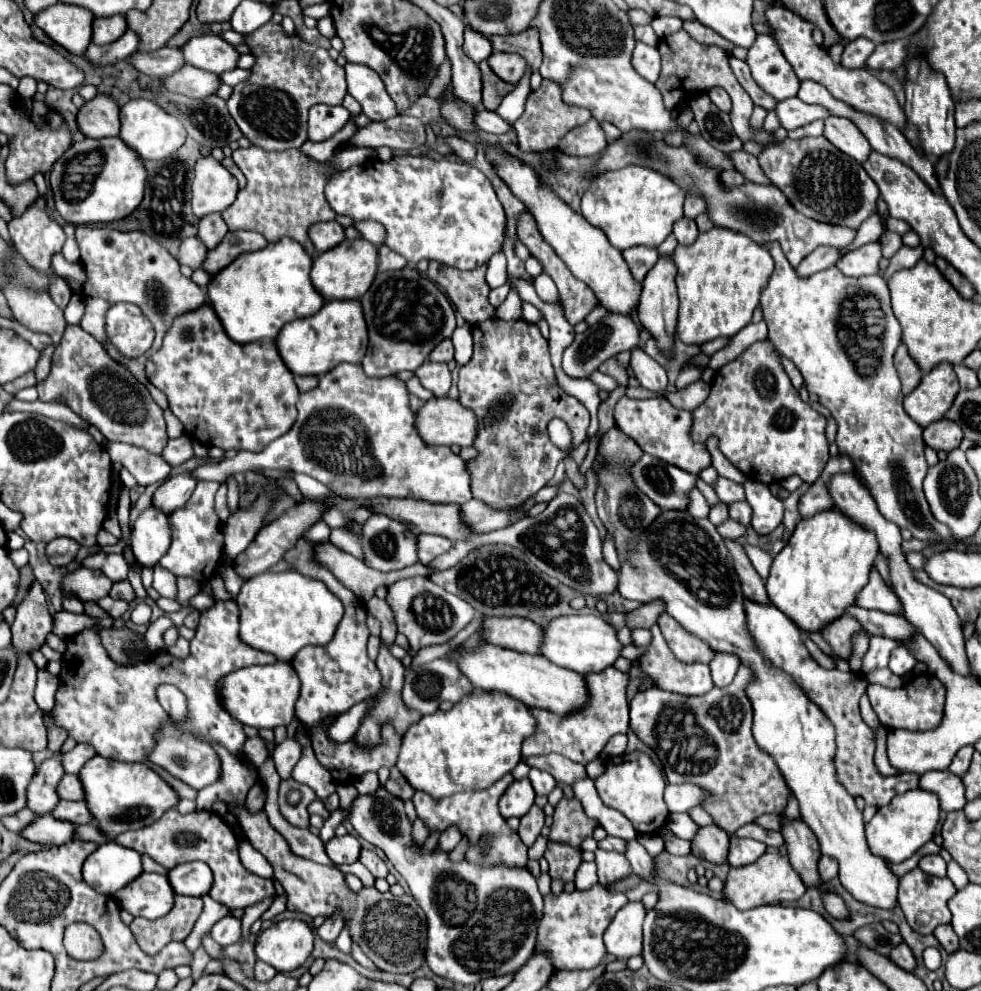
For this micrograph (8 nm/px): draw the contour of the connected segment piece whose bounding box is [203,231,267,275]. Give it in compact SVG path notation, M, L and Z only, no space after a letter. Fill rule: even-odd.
M229 231L225 239L207 253L207 259L203 261L203 269L209 275L219 273L223 267L227 267L233 259L237 259L241 253L257 251L267 245L267 239L255 231Z

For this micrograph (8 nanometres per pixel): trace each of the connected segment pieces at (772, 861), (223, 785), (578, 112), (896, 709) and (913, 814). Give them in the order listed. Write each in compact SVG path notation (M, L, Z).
M777 851L773 853L763 853L763 857L759 857L759 861L755 861L753 865L745 865L745 867L737 867L729 871L729 877L725 881L725 901L733 903L737 909L753 909L759 905L771 905L771 903L781 903L781 901L797 901L801 899L805 893L803 881L797 875L797 871L791 867L789 857L781 855Z
M209 741L209 745L219 755L223 773L221 773L219 781L215 781L213 785L199 791L197 809L207 809L209 811L213 801L217 801L217 799L221 799L229 805L243 803L247 791L257 783L257 771L253 771L247 765L243 765L243 769L241 769L241 761L231 757L231 753L227 753L227 749L223 749L221 745L215 745L213 741Z
M543 81L541 87L527 97L525 111L513 123L513 129L519 137L519 147L523 151L547 151L547 149L557 147L563 135L567 135L573 127L583 125L587 119L591 119L591 113L587 113L587 109L579 109L579 107L571 107L563 103L561 87L557 83Z
M923 673L911 681L911 685L889 689L883 685L867 685L867 695L873 711L887 729L909 729L909 731L927 731L941 723L943 705L945 705L945 687L931 673Z
M911 789L907 793L901 793L899 797L893 797L893 801L885 807L879 807L875 817L865 825L871 853L891 863L909 859L919 847L933 839L933 831L939 823L939 813L939 797L935 797L935 793L927 793L925 789Z

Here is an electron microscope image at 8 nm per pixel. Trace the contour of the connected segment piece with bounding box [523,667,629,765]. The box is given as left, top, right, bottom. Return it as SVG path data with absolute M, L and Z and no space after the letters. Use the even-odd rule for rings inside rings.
M607 667L599 673L583 675L587 687L587 703L571 711L567 715L557 715L547 709L531 709L531 715L537 719L537 729L531 737L523 741L523 755L543 755L543 753L559 753L575 763L587 765L597 759L603 751L605 743L617 735L627 733L629 729L629 701L627 701L627 673L617 671L615 667Z

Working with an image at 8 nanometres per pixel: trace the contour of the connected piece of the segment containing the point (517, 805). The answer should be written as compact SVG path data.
M523 777L519 781L513 781L509 785L509 789L503 793L501 801L499 801L501 815L505 819L509 819L509 817L523 817L531 809L533 799L535 799L535 791L533 791L531 781L527 777Z

